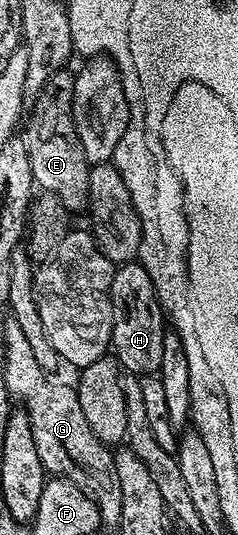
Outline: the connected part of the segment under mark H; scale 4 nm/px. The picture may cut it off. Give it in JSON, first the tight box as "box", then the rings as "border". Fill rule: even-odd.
{"box":[110,261,166,377],"border":[[[139,261],[119,264],[112,273],[110,294],[113,313],[111,354],[125,372],[132,372],[139,377],[157,374],[162,365],[166,316],[150,281],[150,273],[146,273]]]}

